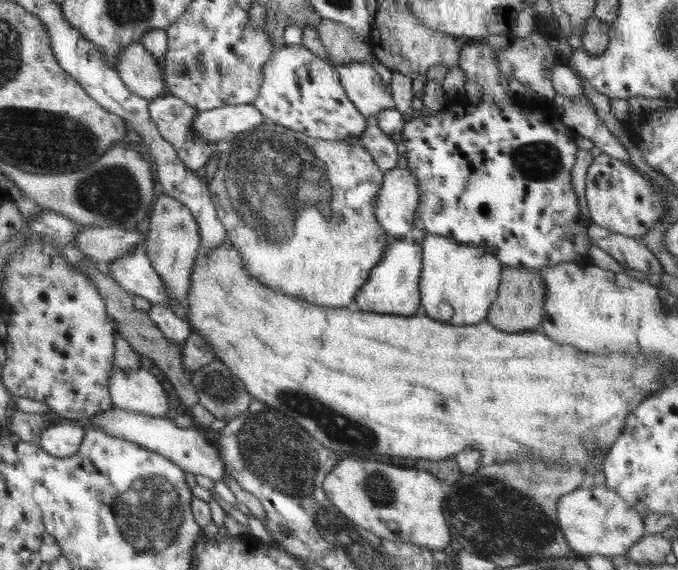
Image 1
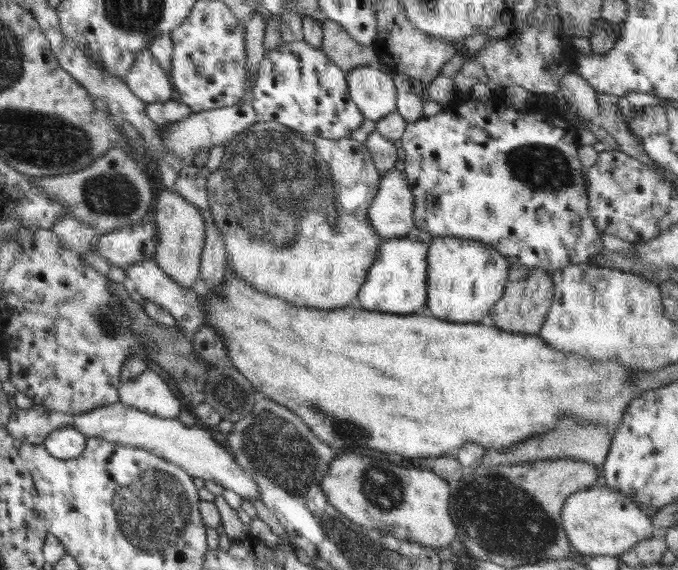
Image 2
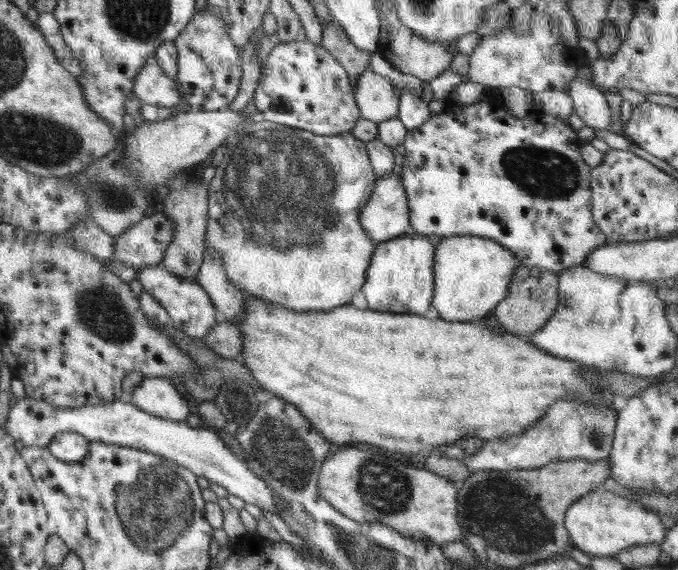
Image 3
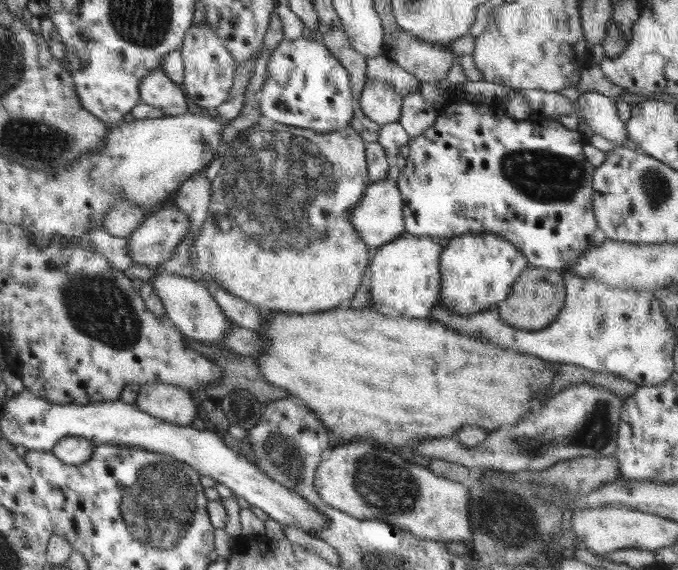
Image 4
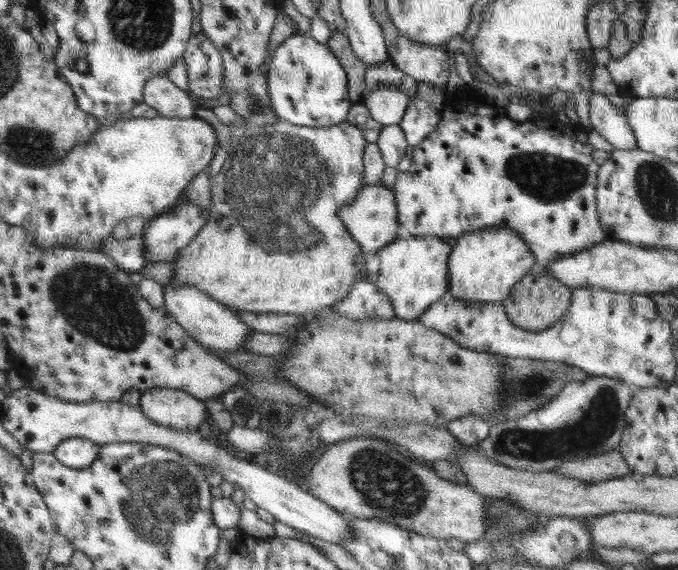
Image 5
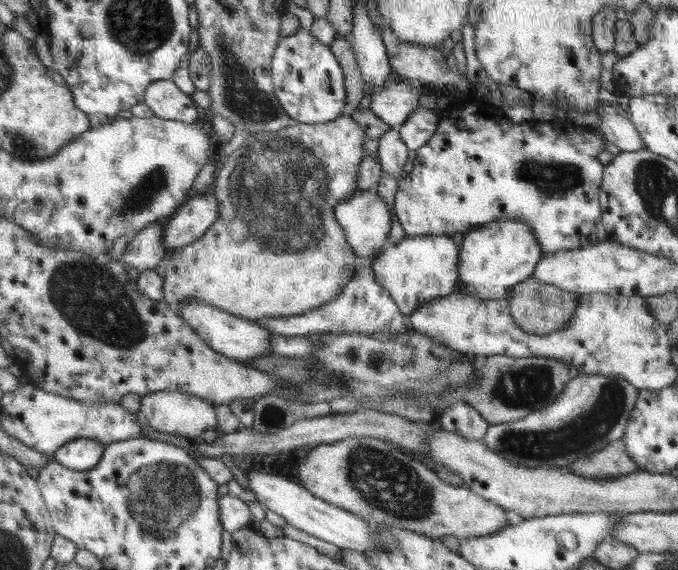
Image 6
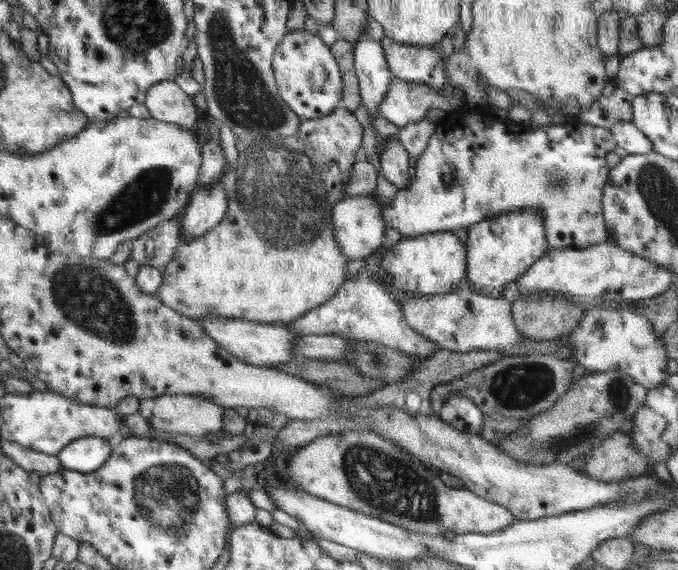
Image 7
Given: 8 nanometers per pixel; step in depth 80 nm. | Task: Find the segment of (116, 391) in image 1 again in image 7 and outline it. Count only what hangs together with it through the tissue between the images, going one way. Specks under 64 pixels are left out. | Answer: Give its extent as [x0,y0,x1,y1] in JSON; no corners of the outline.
[139,395,226,437]

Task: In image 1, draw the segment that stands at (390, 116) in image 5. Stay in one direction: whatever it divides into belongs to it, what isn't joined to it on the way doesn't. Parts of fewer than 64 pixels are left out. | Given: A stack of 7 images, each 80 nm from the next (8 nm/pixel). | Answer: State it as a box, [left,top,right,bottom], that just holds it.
[332,62,396,118]

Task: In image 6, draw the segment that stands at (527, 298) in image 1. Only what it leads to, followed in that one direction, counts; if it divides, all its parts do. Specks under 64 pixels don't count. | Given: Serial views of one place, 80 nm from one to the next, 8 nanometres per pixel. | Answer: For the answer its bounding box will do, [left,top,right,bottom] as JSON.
[507,278,578,335]

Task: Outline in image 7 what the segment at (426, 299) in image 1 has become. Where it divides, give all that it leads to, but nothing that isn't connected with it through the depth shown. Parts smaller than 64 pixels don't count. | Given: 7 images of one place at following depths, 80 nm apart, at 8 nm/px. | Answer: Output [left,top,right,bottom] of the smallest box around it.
[466,207,550,298]

